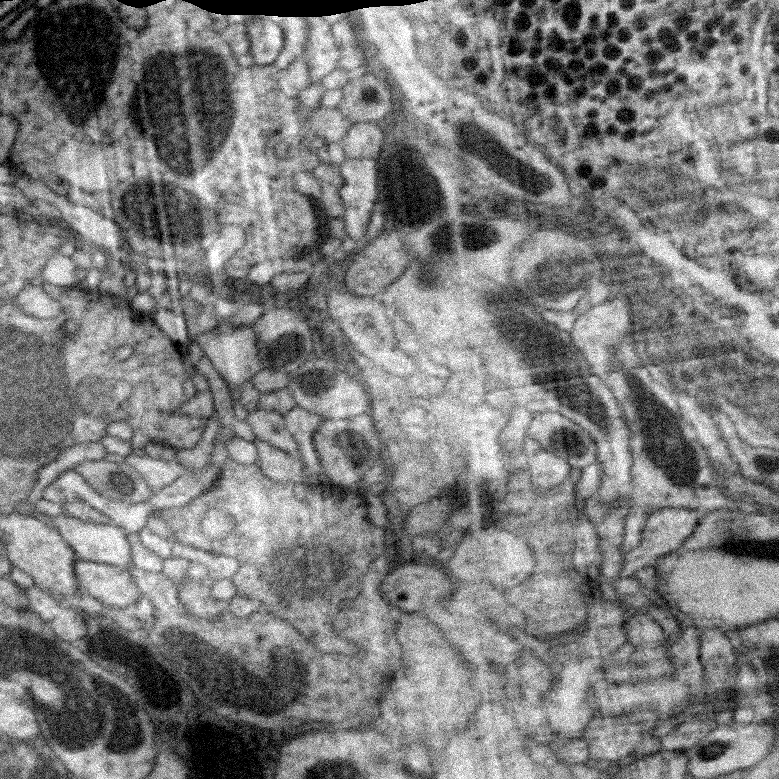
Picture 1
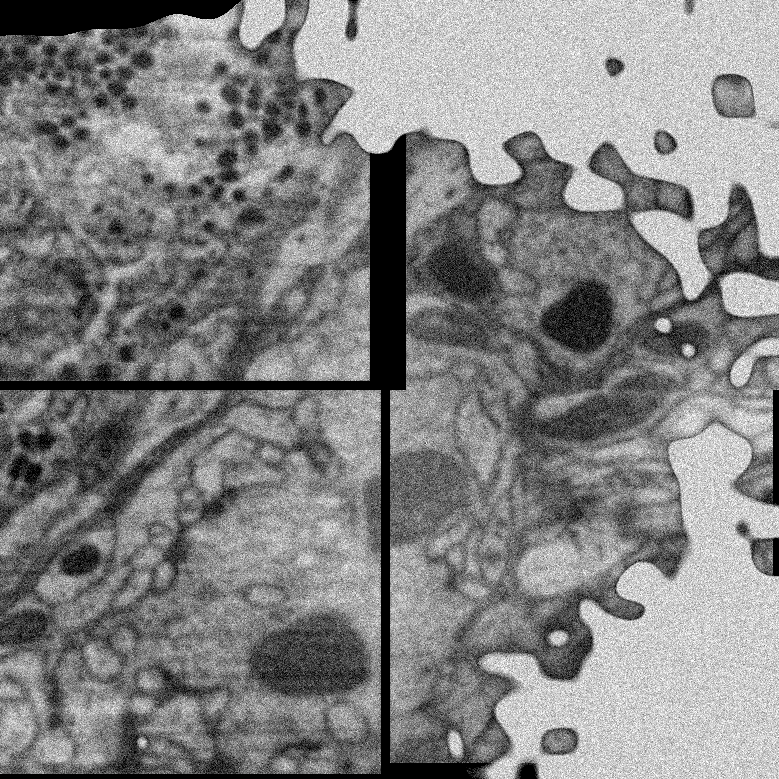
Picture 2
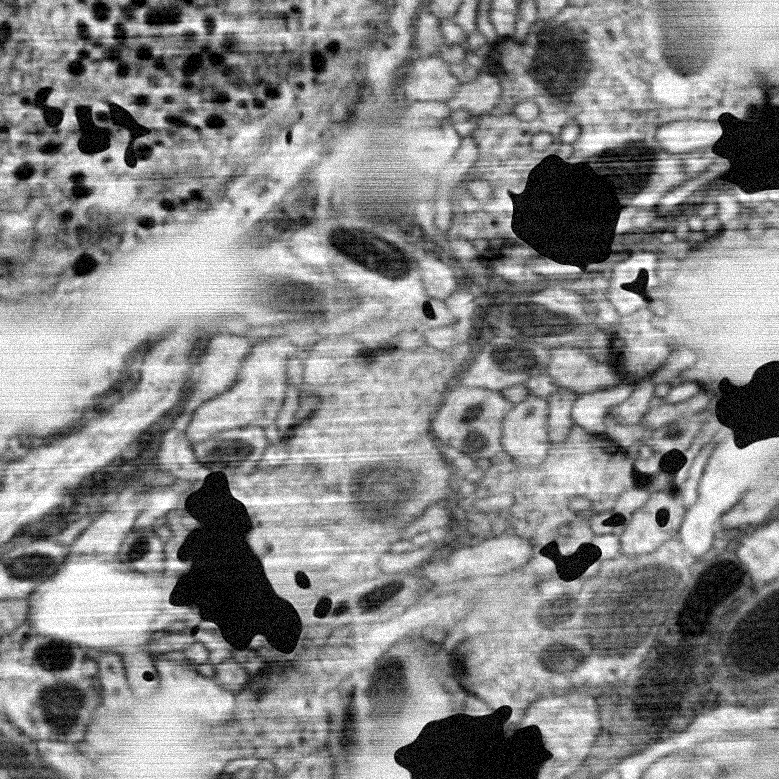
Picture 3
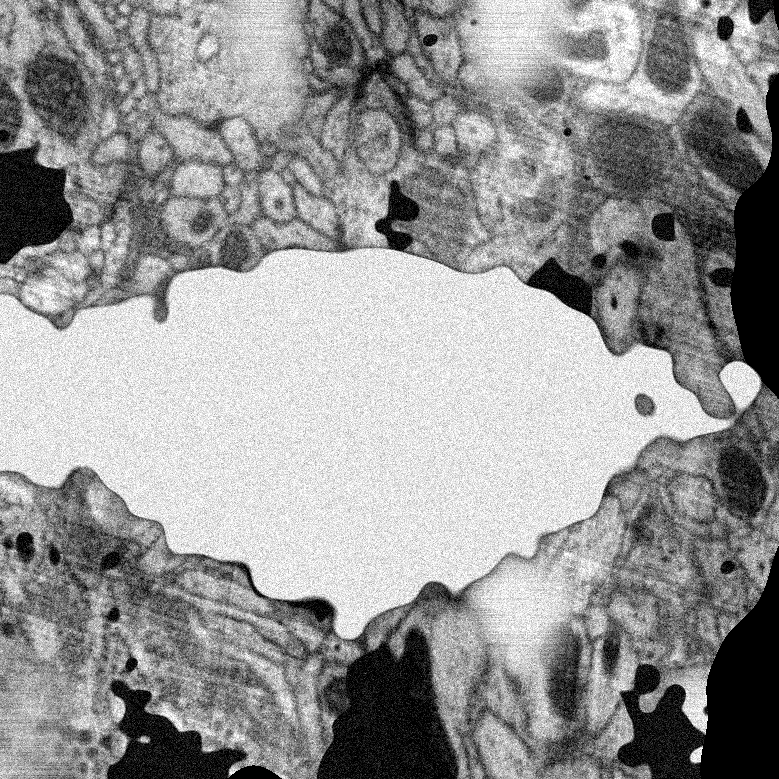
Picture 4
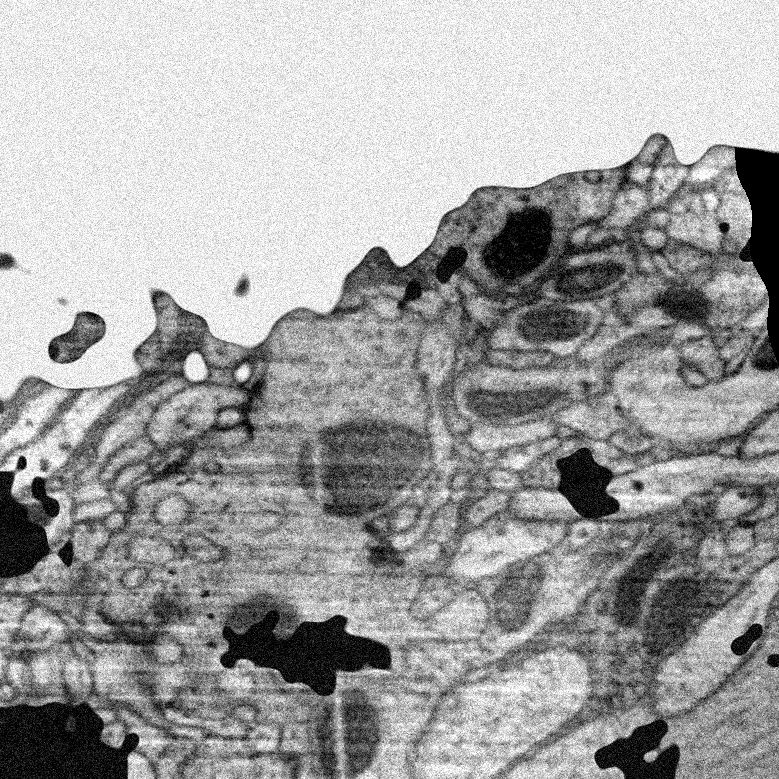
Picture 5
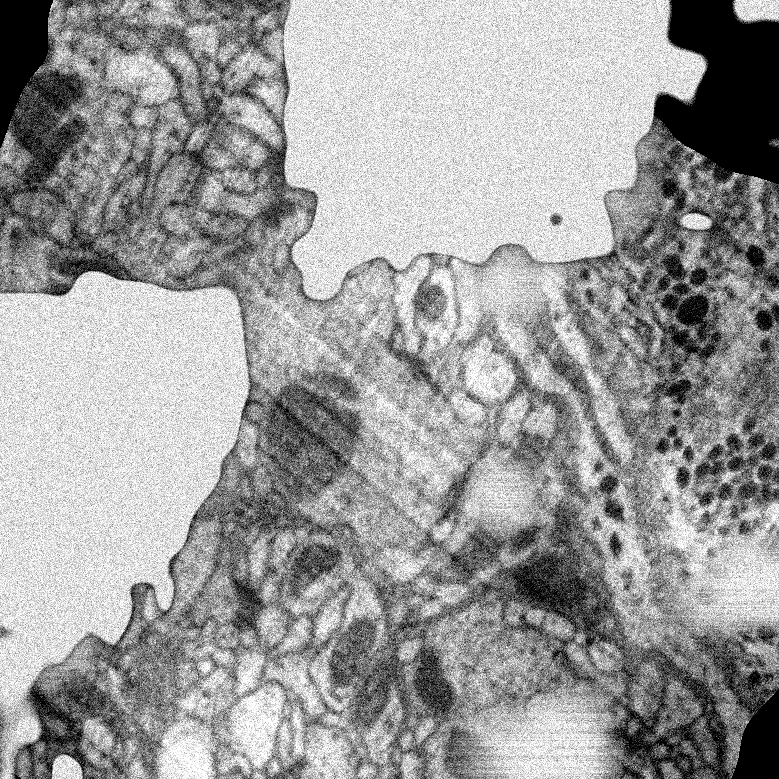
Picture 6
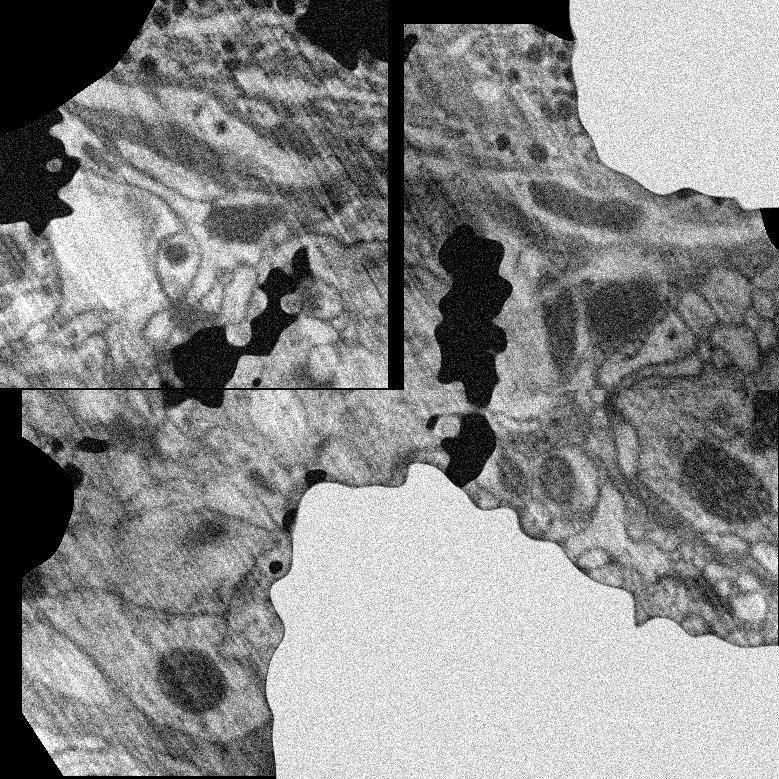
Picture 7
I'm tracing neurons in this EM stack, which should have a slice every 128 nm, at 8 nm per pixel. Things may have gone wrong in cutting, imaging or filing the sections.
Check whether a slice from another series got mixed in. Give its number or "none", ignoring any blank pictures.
none

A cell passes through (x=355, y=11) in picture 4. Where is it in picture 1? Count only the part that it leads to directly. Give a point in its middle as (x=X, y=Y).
(x=70, y=488)

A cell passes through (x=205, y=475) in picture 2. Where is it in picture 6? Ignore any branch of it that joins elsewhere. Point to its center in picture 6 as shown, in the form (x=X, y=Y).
(x=437, y=316)

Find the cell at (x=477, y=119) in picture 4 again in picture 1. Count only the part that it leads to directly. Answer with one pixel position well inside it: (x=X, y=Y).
(x=197, y=597)

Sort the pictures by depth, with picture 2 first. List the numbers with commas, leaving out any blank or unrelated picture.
2, 5, 6, 3, 7, 1, 4

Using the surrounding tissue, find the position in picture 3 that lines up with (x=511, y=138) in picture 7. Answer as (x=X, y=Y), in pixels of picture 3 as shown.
(x=169, y=195)

